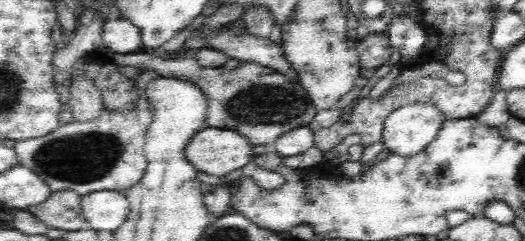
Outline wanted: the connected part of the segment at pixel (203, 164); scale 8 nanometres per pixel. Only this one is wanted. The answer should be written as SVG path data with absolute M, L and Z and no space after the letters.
M207 126L188 144L186 159L200 173L224 176L244 168L252 160L254 147L237 132Z

